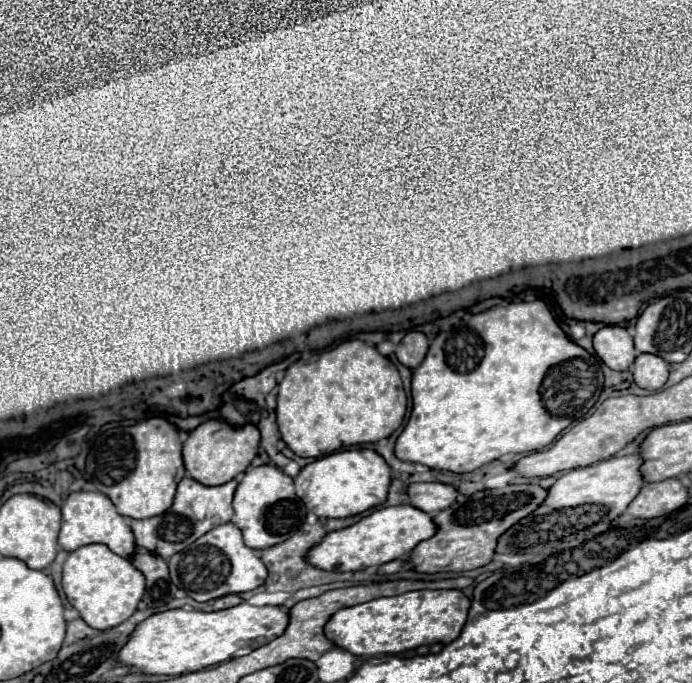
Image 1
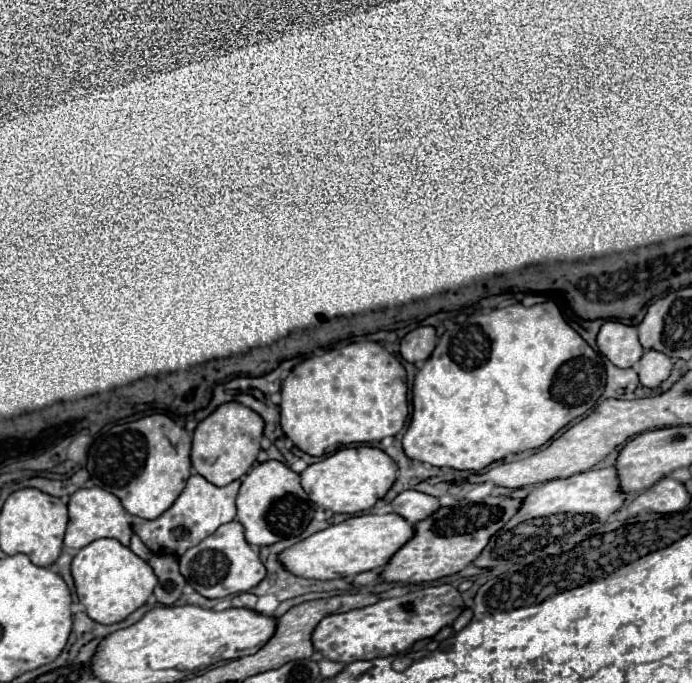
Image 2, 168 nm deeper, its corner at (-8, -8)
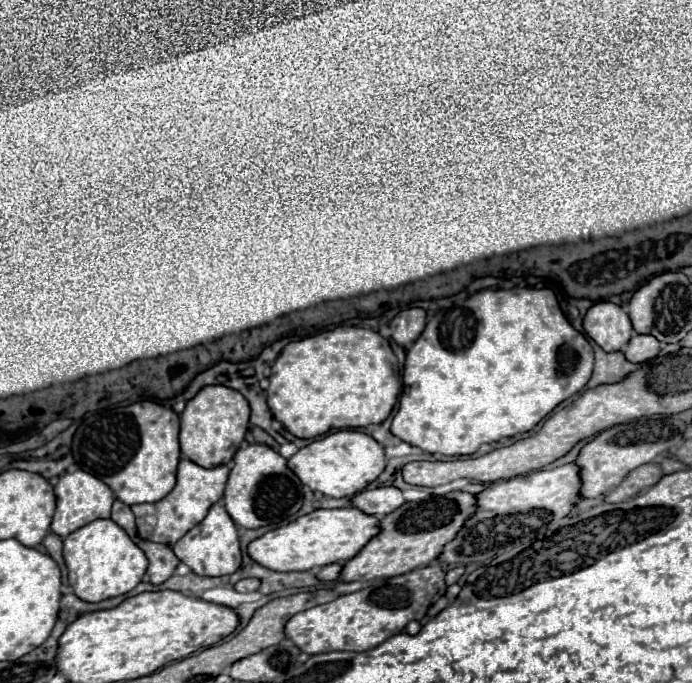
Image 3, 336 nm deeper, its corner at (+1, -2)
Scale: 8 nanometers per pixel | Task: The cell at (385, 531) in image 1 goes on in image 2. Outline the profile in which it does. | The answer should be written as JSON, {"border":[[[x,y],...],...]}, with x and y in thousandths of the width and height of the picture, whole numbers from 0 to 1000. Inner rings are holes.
{"border":[[[559,751],[559,754],[516,754],[504,757],[496,766],[475,769],[467,777],[458,777],[447,783],[444,789],[426,795],[423,801],[406,807],[400,818],[406,818],[406,827],[441,848],[504,848],[516,839],[542,833],[542,830],[556,830],[559,821],[568,816],[568,810],[585,798],[597,786],[597,772],[579,754],[574,751]]]}

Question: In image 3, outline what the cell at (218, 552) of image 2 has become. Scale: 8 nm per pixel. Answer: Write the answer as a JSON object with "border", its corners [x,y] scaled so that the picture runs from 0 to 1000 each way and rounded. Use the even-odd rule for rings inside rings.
{"border":[[[321,736],[306,739],[295,763],[286,766],[280,775],[275,775],[249,804],[251,804],[251,813],[275,830],[277,839],[292,845],[324,845],[324,842],[341,839],[350,830],[344,775]]]}

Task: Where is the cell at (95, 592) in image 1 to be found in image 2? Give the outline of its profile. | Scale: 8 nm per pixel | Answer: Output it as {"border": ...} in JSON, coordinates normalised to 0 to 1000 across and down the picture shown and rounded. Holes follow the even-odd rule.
{"border":[[[137,789],[134,795],[114,804],[105,816],[103,839],[108,848],[111,874],[123,889],[123,898],[149,915],[178,909],[198,889],[212,883],[212,874],[227,857],[224,836],[215,830],[215,824],[198,816],[169,789]]]}

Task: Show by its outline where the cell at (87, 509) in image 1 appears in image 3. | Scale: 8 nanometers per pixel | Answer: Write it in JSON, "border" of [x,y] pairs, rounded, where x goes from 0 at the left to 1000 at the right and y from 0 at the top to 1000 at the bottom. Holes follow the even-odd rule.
{"border":[[[121,690],[87,695],[78,719],[81,719],[81,751],[78,751],[72,777],[87,783],[90,789],[139,760],[156,760],[162,736],[168,731],[165,722],[156,716],[156,710],[150,710],[142,698],[133,698],[130,693],[121,693]]]}

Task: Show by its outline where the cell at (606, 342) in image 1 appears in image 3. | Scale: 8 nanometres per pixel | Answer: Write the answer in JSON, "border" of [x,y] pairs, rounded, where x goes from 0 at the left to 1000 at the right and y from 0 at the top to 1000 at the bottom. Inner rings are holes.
{"border":[[[867,441],[850,452],[844,464],[844,485],[873,514],[887,517],[910,499],[916,482],[899,449],[879,441]]]}

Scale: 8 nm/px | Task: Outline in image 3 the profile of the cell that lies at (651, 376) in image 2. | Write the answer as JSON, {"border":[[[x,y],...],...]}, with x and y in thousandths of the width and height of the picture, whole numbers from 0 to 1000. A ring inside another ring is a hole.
{"border":[[[916,490],[908,499],[908,505],[899,511],[899,517],[910,531],[934,531],[954,517],[954,499],[936,490]]]}

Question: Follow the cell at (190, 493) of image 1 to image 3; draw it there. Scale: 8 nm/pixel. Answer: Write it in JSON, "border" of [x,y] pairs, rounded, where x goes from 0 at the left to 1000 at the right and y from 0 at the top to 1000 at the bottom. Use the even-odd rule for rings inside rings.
{"border":[[[263,672],[257,681],[257,707],[237,731],[225,734],[225,736],[208,736],[208,739],[191,742],[191,751],[197,757],[199,783],[211,792],[237,795],[237,798],[249,801],[266,780],[272,780],[280,769],[286,769],[301,754],[301,748],[309,736],[315,736],[324,728],[329,693],[332,693],[332,687],[327,681],[318,681],[309,687],[295,687],[272,672]]]}

